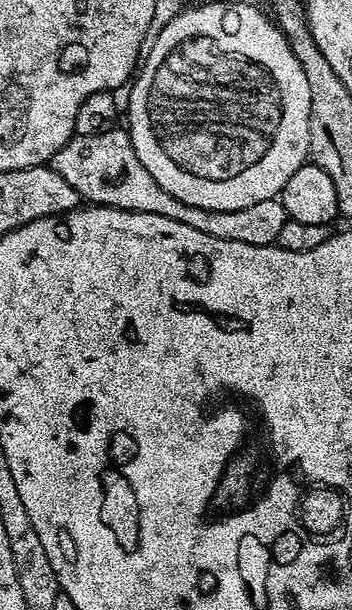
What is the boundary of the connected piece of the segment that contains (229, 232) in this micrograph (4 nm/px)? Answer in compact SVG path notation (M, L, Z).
M124 128L97 134L75 133L70 141L58 148L50 165L58 176L62 176L62 180L66 180L66 184L70 184L70 188L74 188L74 192L80 194L85 203L134 212L154 212L154 216L170 216L170 220L182 220L182 224L190 224L190 228L198 228L198 232L206 232L206 236L218 236L218 240L275 246L278 232L282 232L282 224L289 219L279 197L267 198L258 204L250 204L250 208L238 208L234 212L214 212L174 200L170 192L154 184L154 176L150 176L142 160L138 160L138 152L134 152L134 144Z

